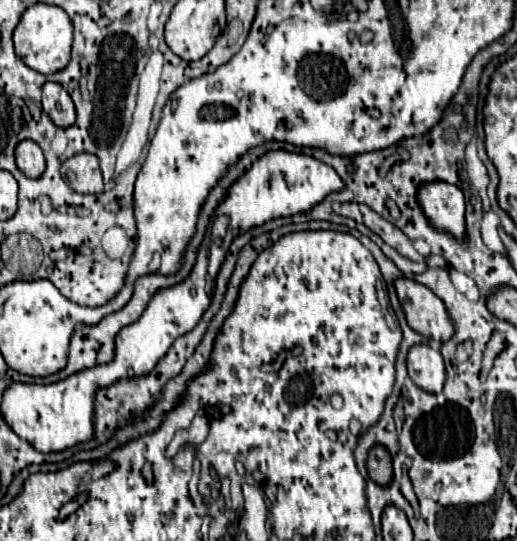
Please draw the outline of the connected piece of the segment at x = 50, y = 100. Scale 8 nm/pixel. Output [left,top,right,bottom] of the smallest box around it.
[42,82,76,128]

